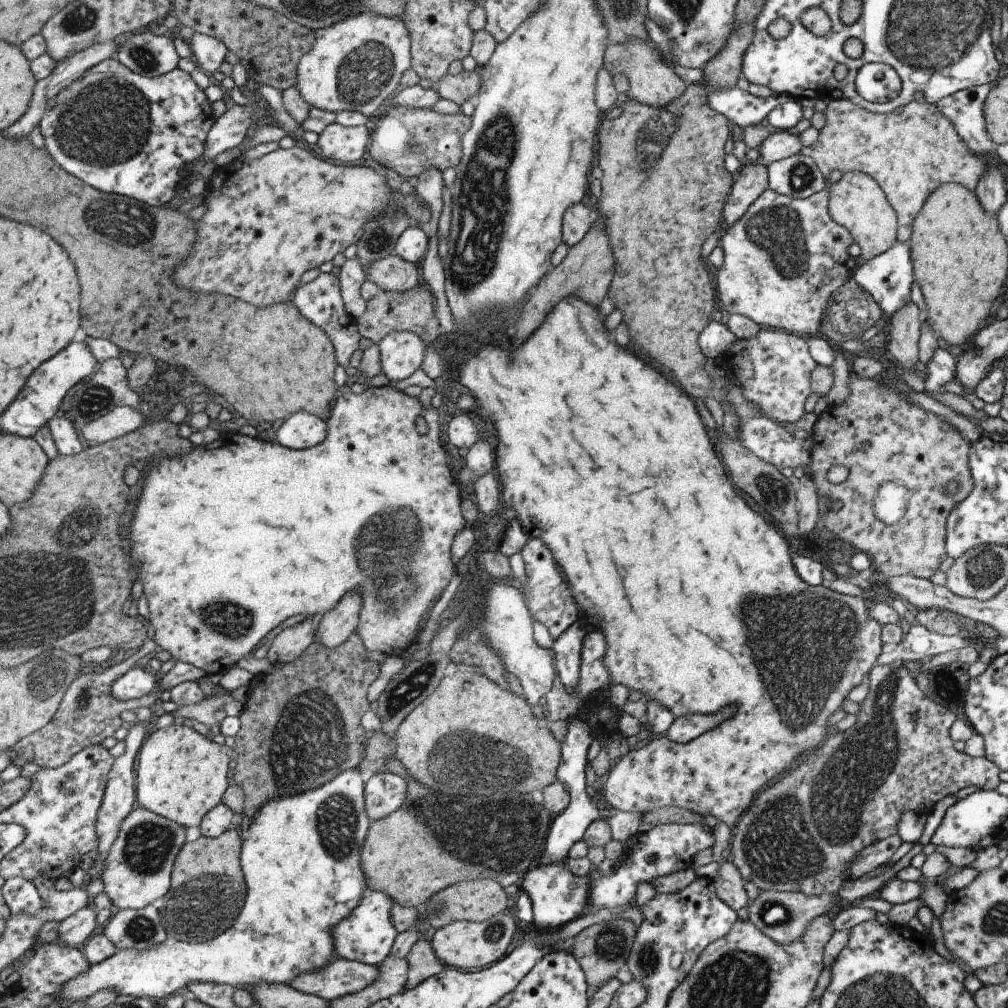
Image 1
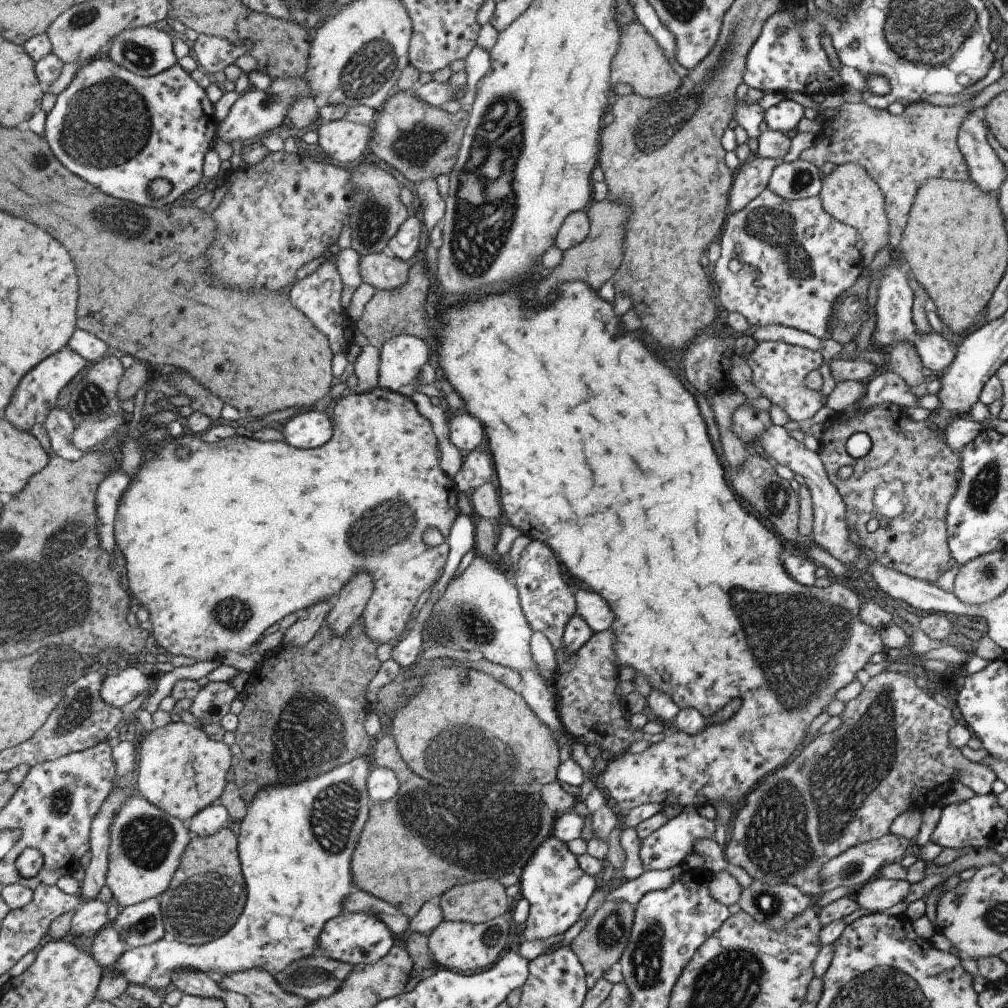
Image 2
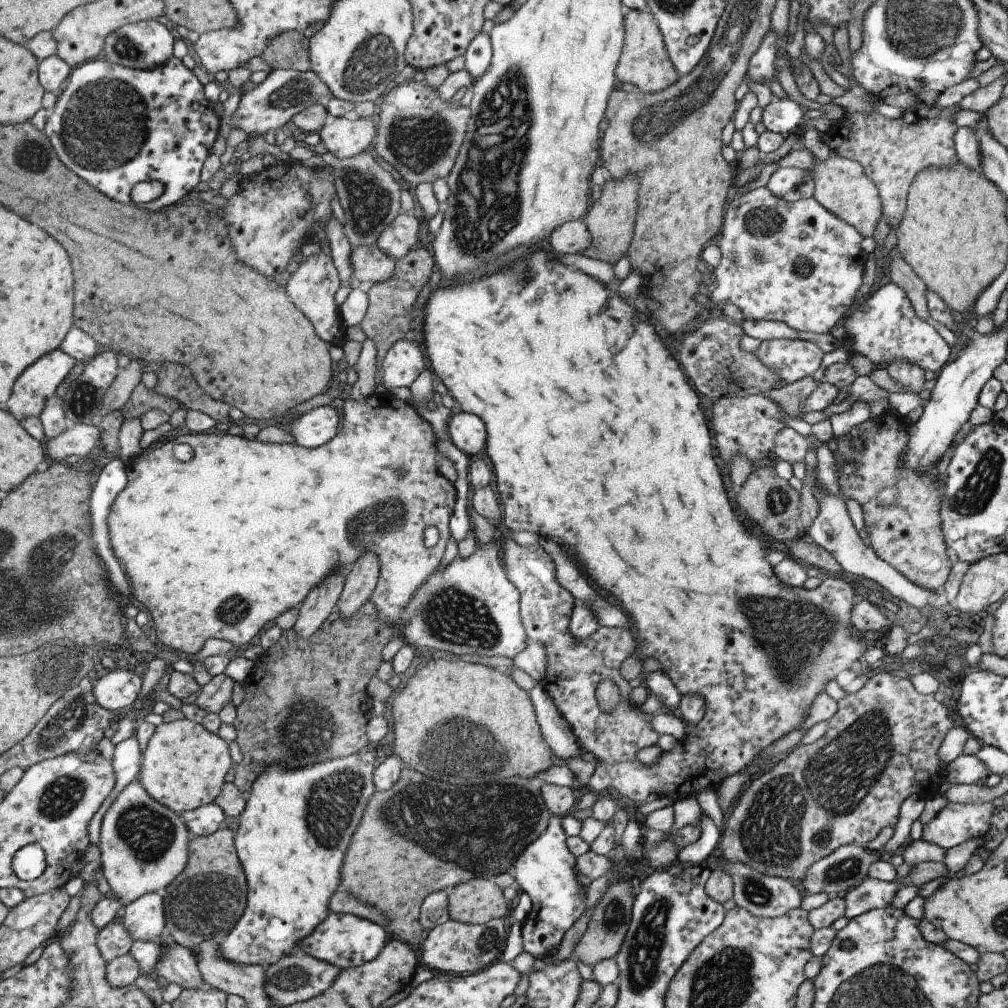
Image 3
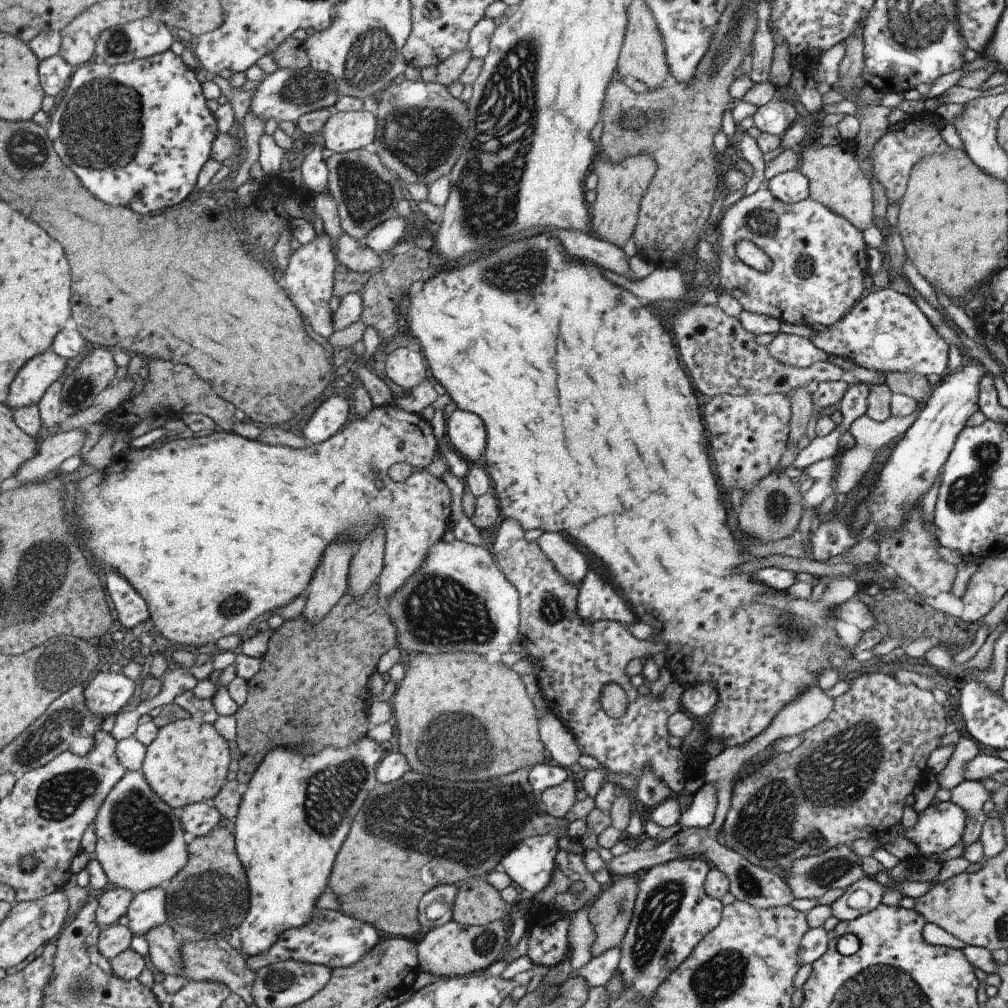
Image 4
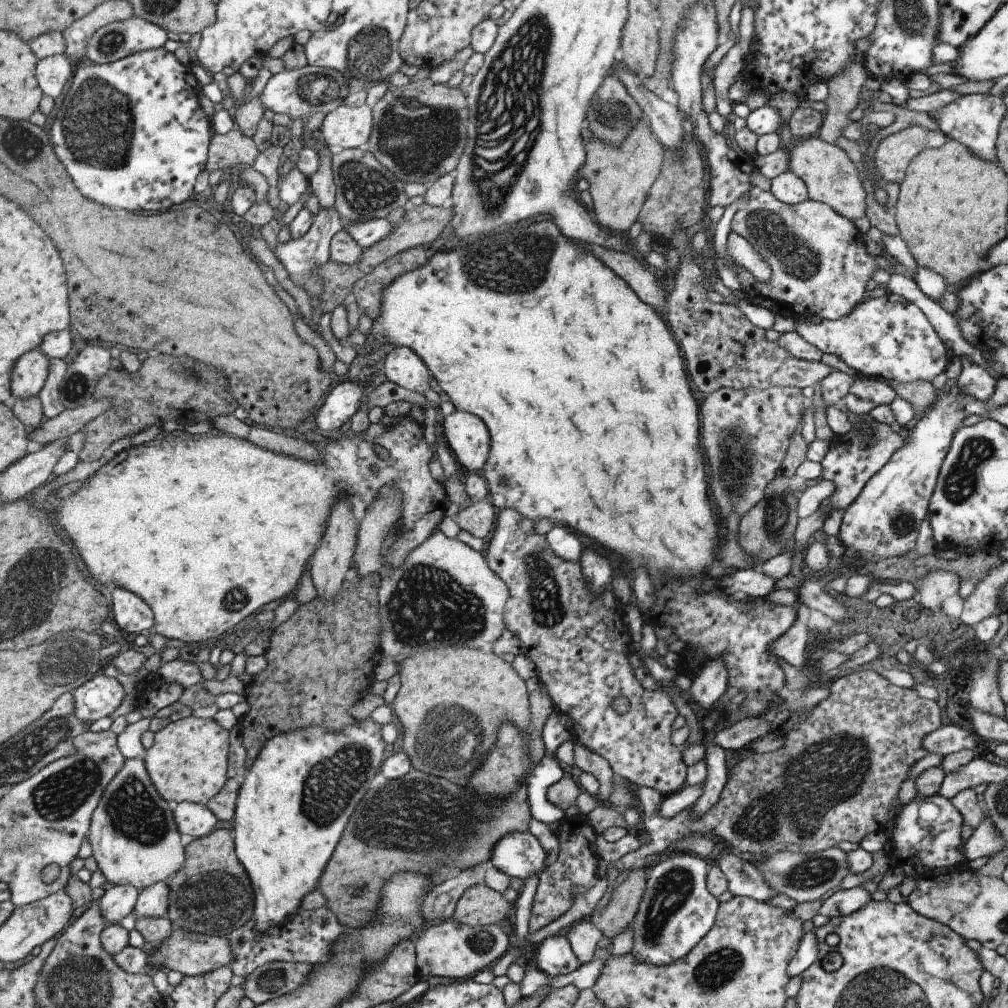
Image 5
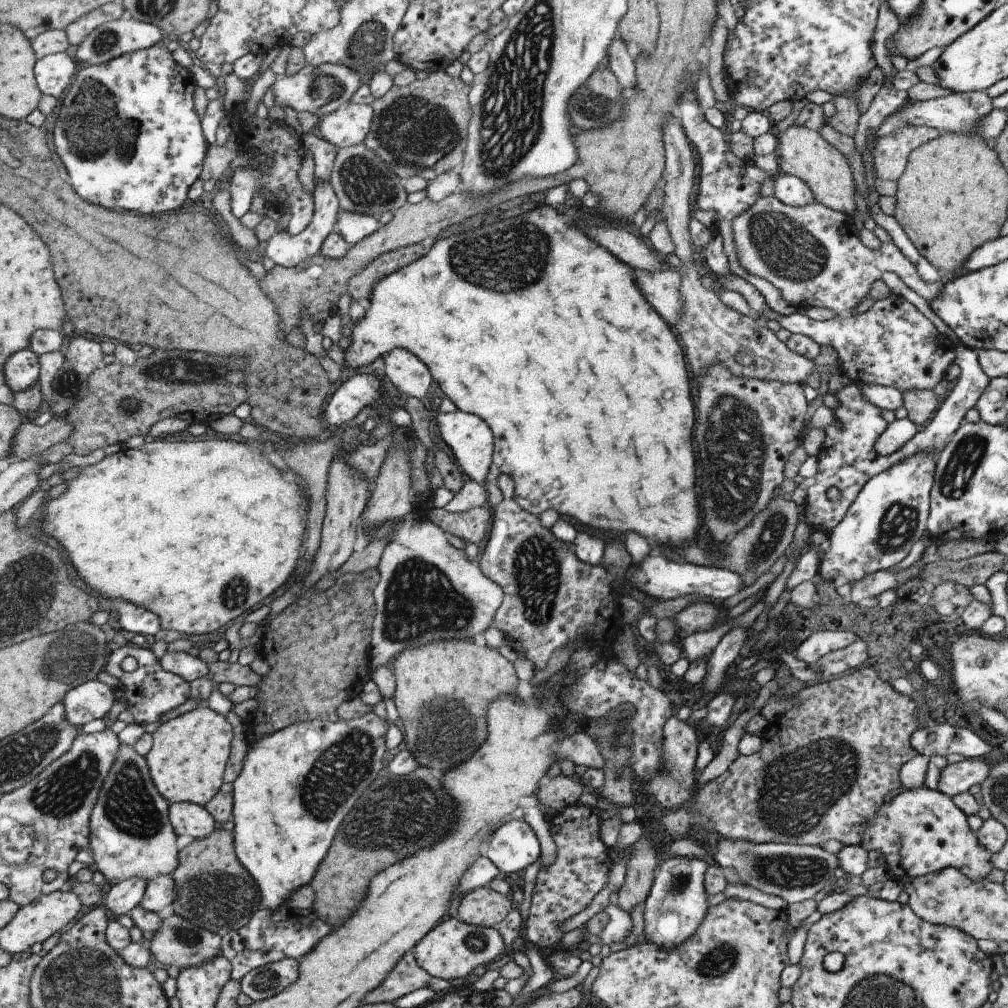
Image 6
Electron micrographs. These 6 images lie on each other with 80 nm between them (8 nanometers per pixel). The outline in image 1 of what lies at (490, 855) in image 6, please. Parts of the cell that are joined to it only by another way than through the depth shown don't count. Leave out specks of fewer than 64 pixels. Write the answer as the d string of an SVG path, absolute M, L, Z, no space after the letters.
M567 856L558 861L537 863L520 876L519 886L527 890L532 908L532 925L538 933L559 930L587 909L591 875L580 877L566 869Z

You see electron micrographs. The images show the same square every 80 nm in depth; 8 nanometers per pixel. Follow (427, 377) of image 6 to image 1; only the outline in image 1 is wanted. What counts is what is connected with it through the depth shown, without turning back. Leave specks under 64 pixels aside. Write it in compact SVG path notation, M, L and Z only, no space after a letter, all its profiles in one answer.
M393 331L377 344L380 356L380 372L390 382L403 380L420 368L426 344L415 334Z

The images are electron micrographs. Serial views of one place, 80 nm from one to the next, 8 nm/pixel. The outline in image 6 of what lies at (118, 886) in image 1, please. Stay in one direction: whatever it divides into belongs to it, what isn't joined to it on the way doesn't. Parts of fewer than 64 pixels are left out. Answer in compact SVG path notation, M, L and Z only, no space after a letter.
M121 743L118 760L107 775L102 786L98 804L95 805L91 821L90 849L93 859L106 879L115 882L131 877L141 877L148 882L157 877L175 872L181 862L181 850L177 848L177 832L170 821L170 802L158 791L150 773L148 760L135 747Z

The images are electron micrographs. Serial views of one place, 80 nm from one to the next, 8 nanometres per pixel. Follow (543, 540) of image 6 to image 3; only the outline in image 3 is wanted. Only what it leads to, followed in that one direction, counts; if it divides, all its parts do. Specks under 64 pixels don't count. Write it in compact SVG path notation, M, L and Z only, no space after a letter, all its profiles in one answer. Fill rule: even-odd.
M501 528L499 530L500 533L496 541L502 550L503 568L505 568L507 580L519 591L522 628L525 631L528 642L539 642L539 644L543 644L545 649L545 674L538 682L539 686L548 694L557 712L567 721L583 752L591 752L597 762L604 765L632 761L635 759L637 750L641 750L645 746L653 746L660 736L649 725L649 720L656 713L648 714L642 712L640 706L631 703L629 695L631 687L619 675L619 664L635 650L635 640L631 638L631 634L627 630L605 628L605 626L598 627L595 629L595 632L591 632L584 640L576 640L568 629L569 615L572 613L575 600L558 583L555 567L549 555L539 546L539 543L528 546L516 545L511 539L509 531L502 530ZM603 678L609 678L609 680L613 680L619 686L623 710L615 710L613 714L603 714L597 708L595 686Z

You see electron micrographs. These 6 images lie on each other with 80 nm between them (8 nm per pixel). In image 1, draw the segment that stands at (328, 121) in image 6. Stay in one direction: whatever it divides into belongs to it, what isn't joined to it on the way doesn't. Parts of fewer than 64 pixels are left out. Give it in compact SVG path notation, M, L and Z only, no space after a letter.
M333 122L321 130L315 145L323 158L343 165L353 164L363 156L367 140L369 134L363 125L346 127Z

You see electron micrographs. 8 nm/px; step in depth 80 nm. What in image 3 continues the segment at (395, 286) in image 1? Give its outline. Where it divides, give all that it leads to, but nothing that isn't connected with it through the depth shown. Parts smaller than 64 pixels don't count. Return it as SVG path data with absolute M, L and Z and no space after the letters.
M373 245L350 248L349 262L355 282L369 280L374 285L379 284L382 280L388 280L394 271L394 260Z

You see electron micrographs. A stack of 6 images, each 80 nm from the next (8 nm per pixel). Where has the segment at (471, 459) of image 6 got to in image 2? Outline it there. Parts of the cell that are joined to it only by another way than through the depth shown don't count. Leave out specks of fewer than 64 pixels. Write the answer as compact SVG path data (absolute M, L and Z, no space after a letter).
M457 414L448 422L448 439L453 448L471 452L483 440L483 428L471 414Z

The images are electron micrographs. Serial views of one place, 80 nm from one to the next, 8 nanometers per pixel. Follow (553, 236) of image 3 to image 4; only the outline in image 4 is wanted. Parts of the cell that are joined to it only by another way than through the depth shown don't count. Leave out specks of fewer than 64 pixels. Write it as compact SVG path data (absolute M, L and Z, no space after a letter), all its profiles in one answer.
M554 231L563 250L569 256L590 261L597 267L629 279L628 258L621 247L581 231Z

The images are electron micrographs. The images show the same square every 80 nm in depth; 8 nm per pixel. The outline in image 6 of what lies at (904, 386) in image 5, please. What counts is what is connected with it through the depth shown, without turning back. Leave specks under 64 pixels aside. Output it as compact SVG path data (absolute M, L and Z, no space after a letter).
M927 389L902 393L902 406L905 409L906 418L916 426L917 430L921 430L926 425L939 404L940 398Z

